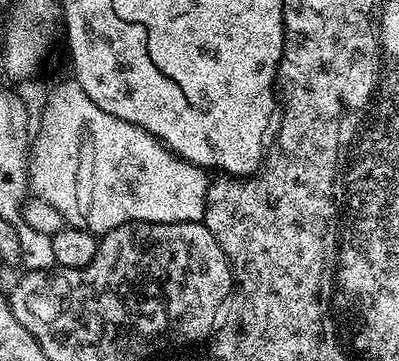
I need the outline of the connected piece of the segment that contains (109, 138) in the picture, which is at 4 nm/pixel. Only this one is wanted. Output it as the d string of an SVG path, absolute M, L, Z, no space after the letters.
M68 78L65 84L60 84L48 96L48 101L44 104L44 113L40 116L40 129L35 129L34 135L30 140L30 155L28 158L28 179L30 188L37 197L44 199L58 210L59 214L64 216L65 221L71 227L84 228L87 232L93 234L103 234L114 230L123 224L133 224L136 220L145 220L155 224L177 224L178 222L194 222L195 220L203 221L204 207L206 206L206 194L210 176L203 168L197 164L191 164L188 160L183 160L176 153L171 152L157 136L151 136L146 130L126 122L122 118L114 118L114 114L106 114L106 110L98 107L93 100L88 97L86 90L75 78Z

